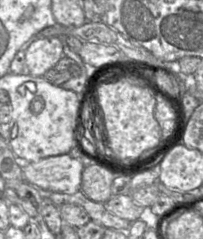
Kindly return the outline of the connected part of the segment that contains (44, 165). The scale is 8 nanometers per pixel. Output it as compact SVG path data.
M68 154L50 156L22 165L24 180L43 193L74 194L81 189L83 164Z

